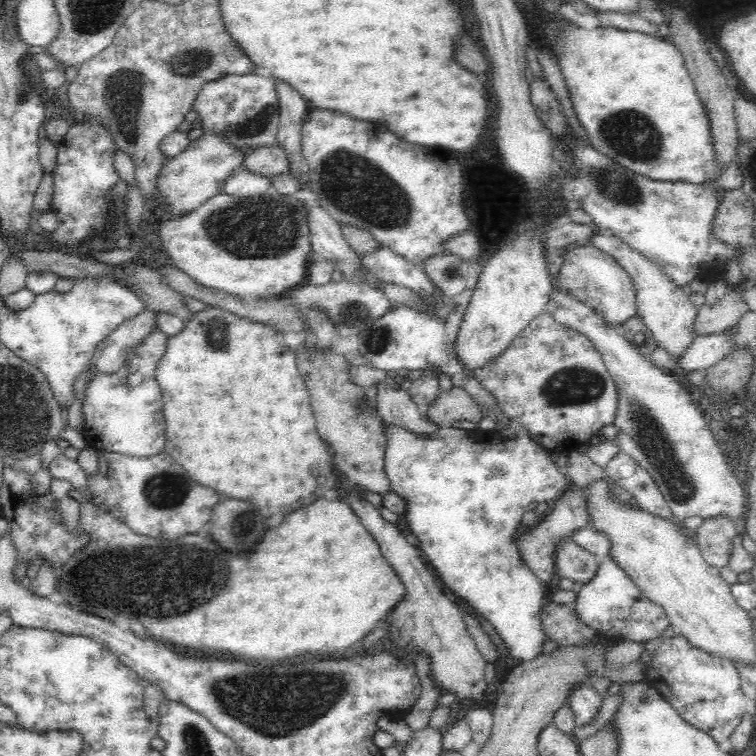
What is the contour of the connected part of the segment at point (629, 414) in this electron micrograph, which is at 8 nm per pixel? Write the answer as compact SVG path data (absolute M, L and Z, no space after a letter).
M552 249L548 253L548 267L550 267L554 291L550 294L547 310L558 323L578 329L590 337L602 353L606 369L610 371L610 375L618 387L618 410L616 418L614 418L614 426L619 431L614 437L614 441L620 442L622 451L636 459L650 473L652 480L676 517L686 520L687 516L701 516L703 519L718 518L719 516L719 518L733 522L742 532L743 521L748 512L748 494L744 478L736 475L734 469L728 464L726 456L720 452L716 439L710 431L709 423L696 409L690 398L688 387L672 371L665 371L654 366L650 358L642 356L636 351L632 345L628 344L628 341L624 340L623 336L617 333L617 328L603 322L589 306L579 302L567 292L555 288L555 276L562 266L563 260L564 256L559 253L559 249Z

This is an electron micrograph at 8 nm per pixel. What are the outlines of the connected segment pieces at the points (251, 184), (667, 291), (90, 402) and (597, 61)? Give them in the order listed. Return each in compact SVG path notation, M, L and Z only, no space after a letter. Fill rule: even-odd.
M242 167L226 179L223 193L243 198L262 196L262 194L266 194L271 185L272 180L268 174L250 171L250 169Z
M596 234L591 239L591 244L614 257L632 277L638 316L642 317L644 324L651 330L657 347L668 351L675 366L678 366L680 358L693 346L698 336L696 327L694 327L698 311L689 296L680 287L672 284L669 278L659 270L659 266L650 262L641 252L631 249L614 234Z
M155 326L140 344L127 350L123 363L115 371L103 373L98 369L92 370L84 388L83 403L82 435L88 446L137 457L154 456L164 451L166 419L156 368L164 358L169 341L170 337Z
M570 21L546 24L544 38L558 61L576 118L600 154L634 174L661 182L702 184L722 176L725 168L716 159L708 109L698 95L682 53L669 40L612 26L587 30Z

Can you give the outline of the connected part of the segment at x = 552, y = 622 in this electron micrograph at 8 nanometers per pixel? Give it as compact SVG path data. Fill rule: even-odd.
M547 601L542 608L544 633L558 645L575 645L591 641L596 629L581 620L575 602L554 604Z

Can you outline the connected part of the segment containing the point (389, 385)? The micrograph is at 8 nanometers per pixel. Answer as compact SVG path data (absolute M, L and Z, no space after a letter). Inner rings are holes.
M389 381L376 382L374 386L378 390L376 408L384 422L412 434L438 434L442 426L432 421L426 409L421 409L412 400L408 389L396 389L394 383Z

